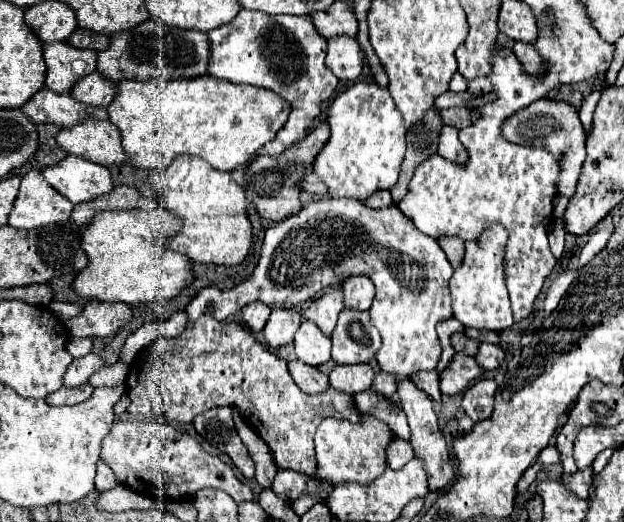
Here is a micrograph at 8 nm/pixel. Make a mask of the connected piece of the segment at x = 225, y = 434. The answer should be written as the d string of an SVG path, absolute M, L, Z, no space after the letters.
M217 407L201 413L193 421L197 433L205 439L215 439L217 447L231 457L235 467L243 473L243 477L251 479L255 475L255 463L249 457L247 447L235 431L233 415L229 407Z

